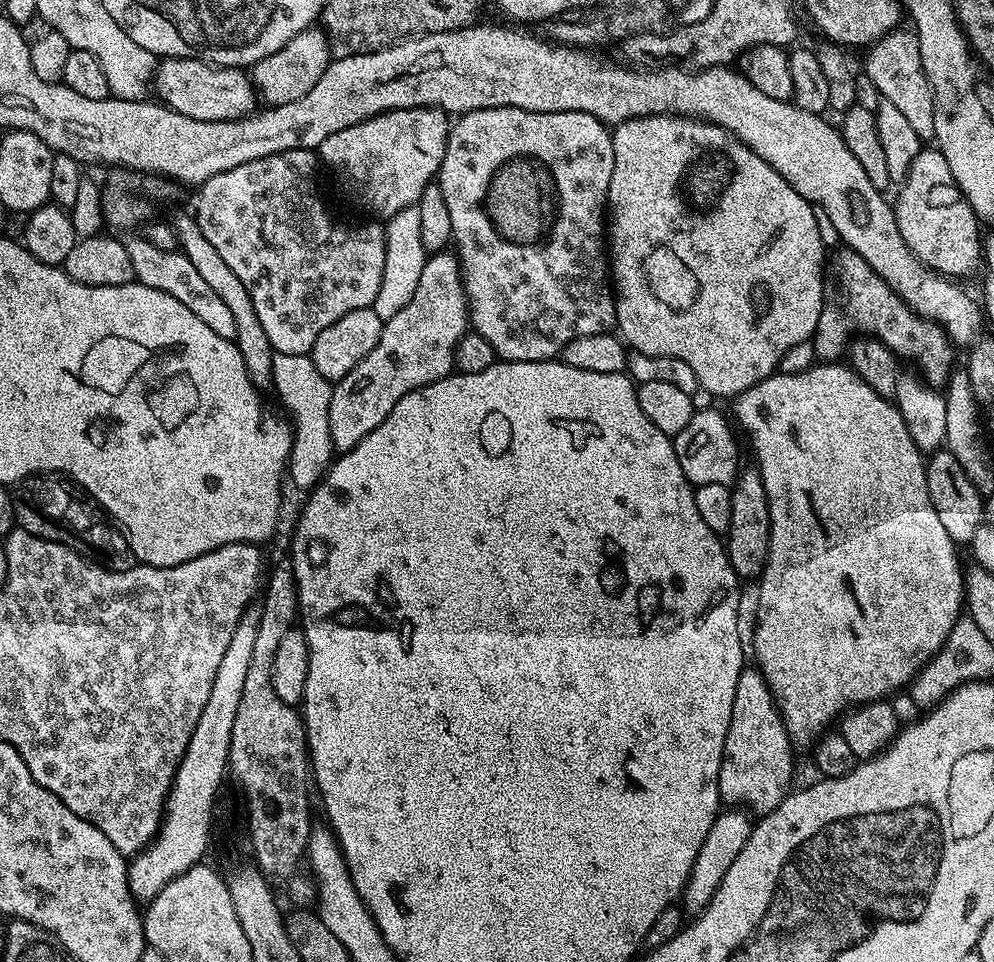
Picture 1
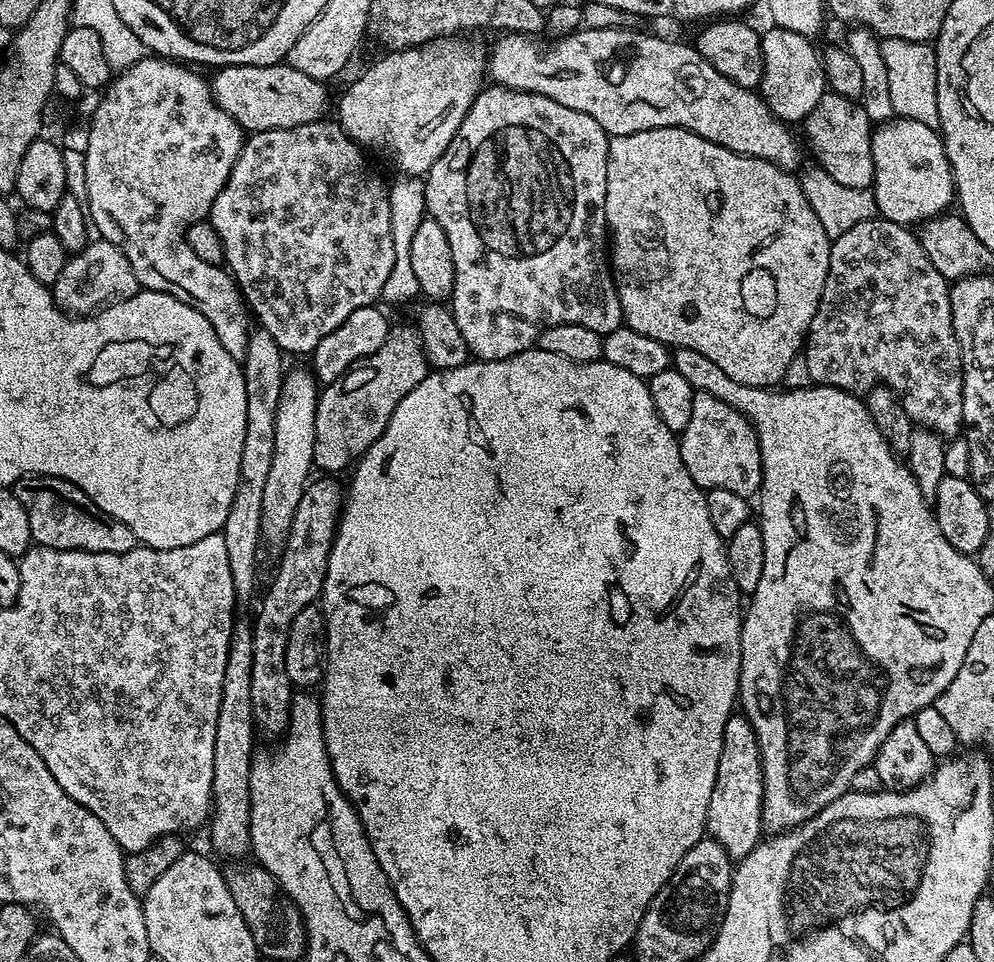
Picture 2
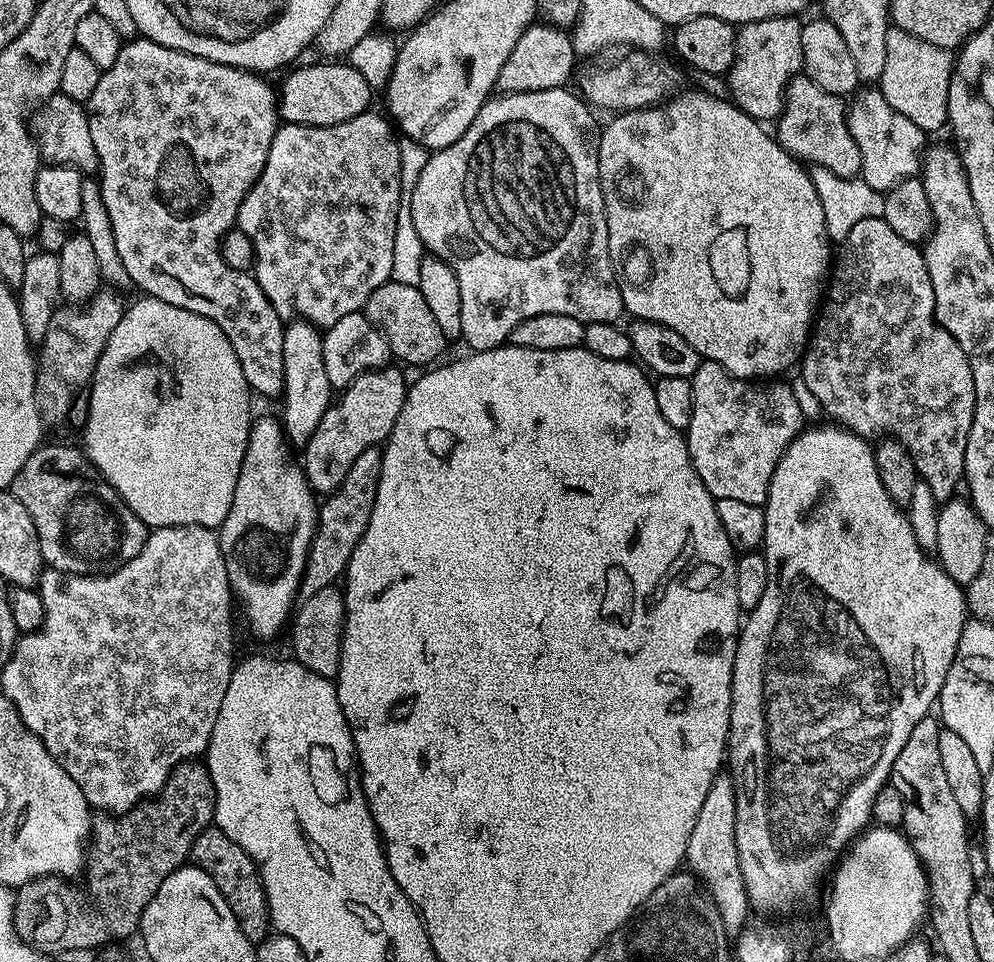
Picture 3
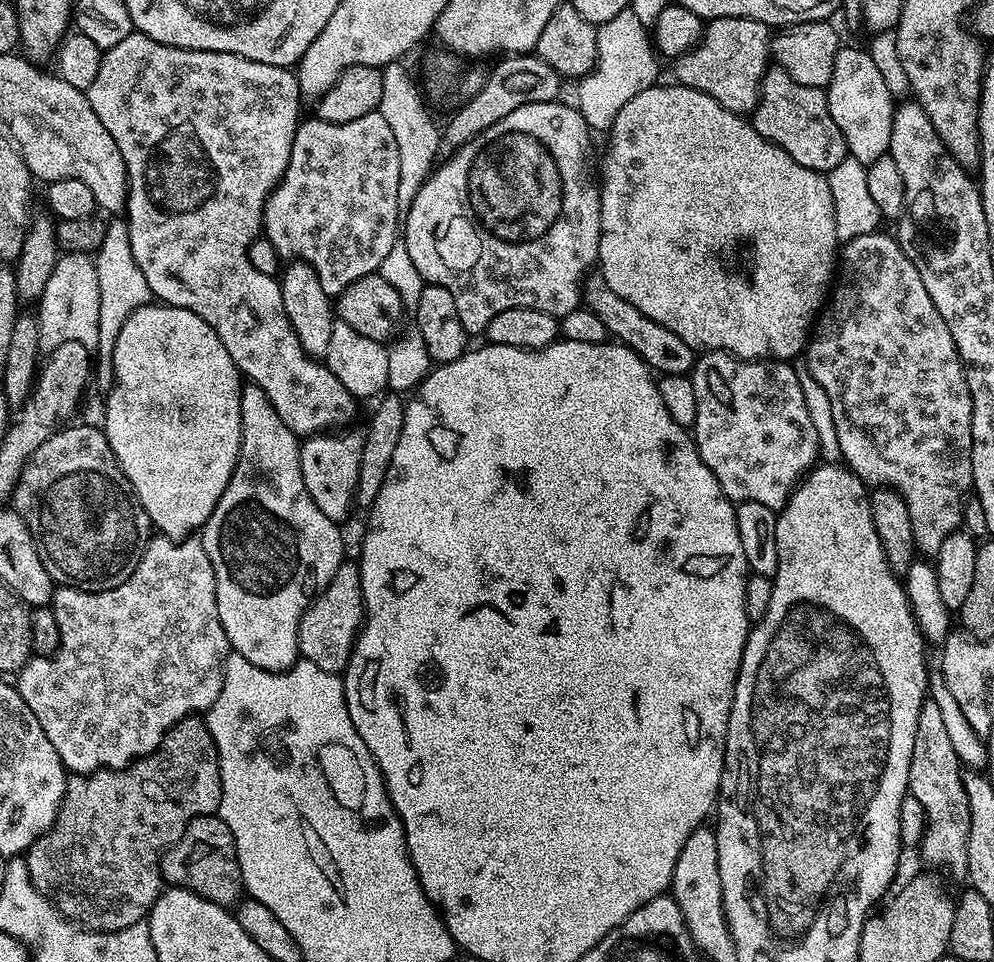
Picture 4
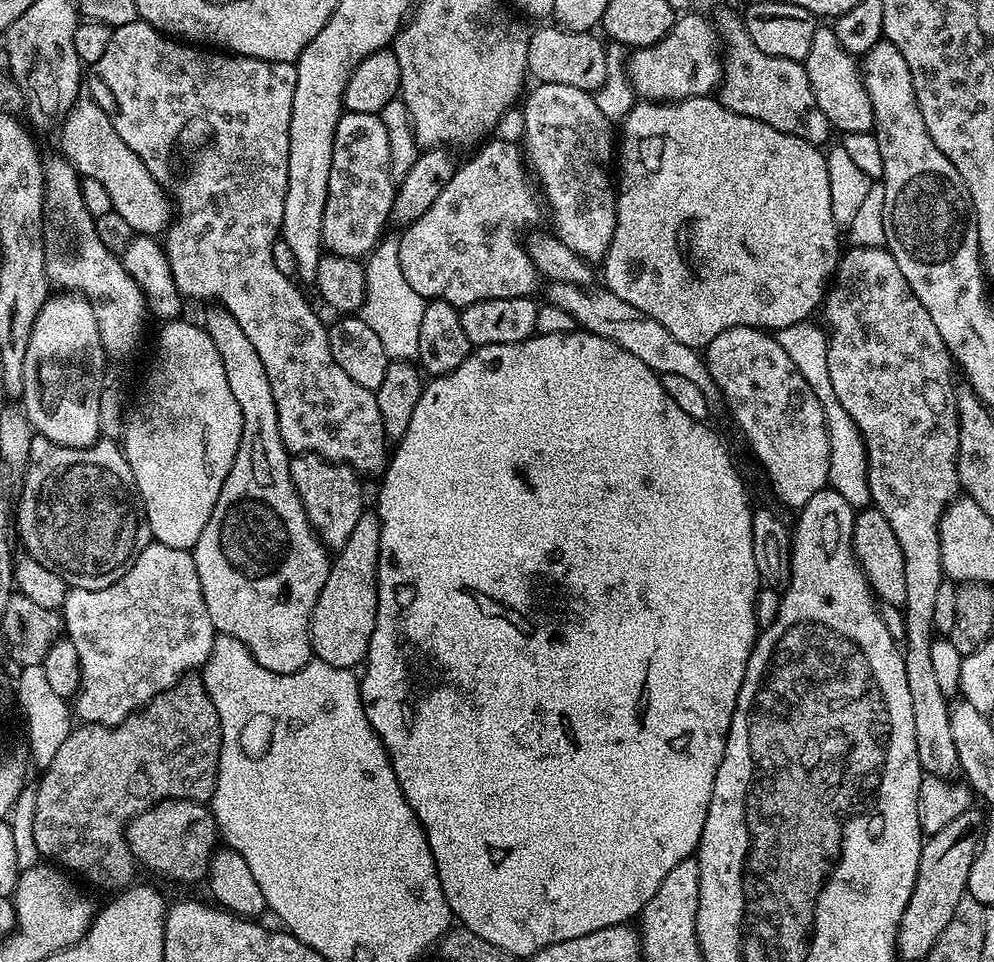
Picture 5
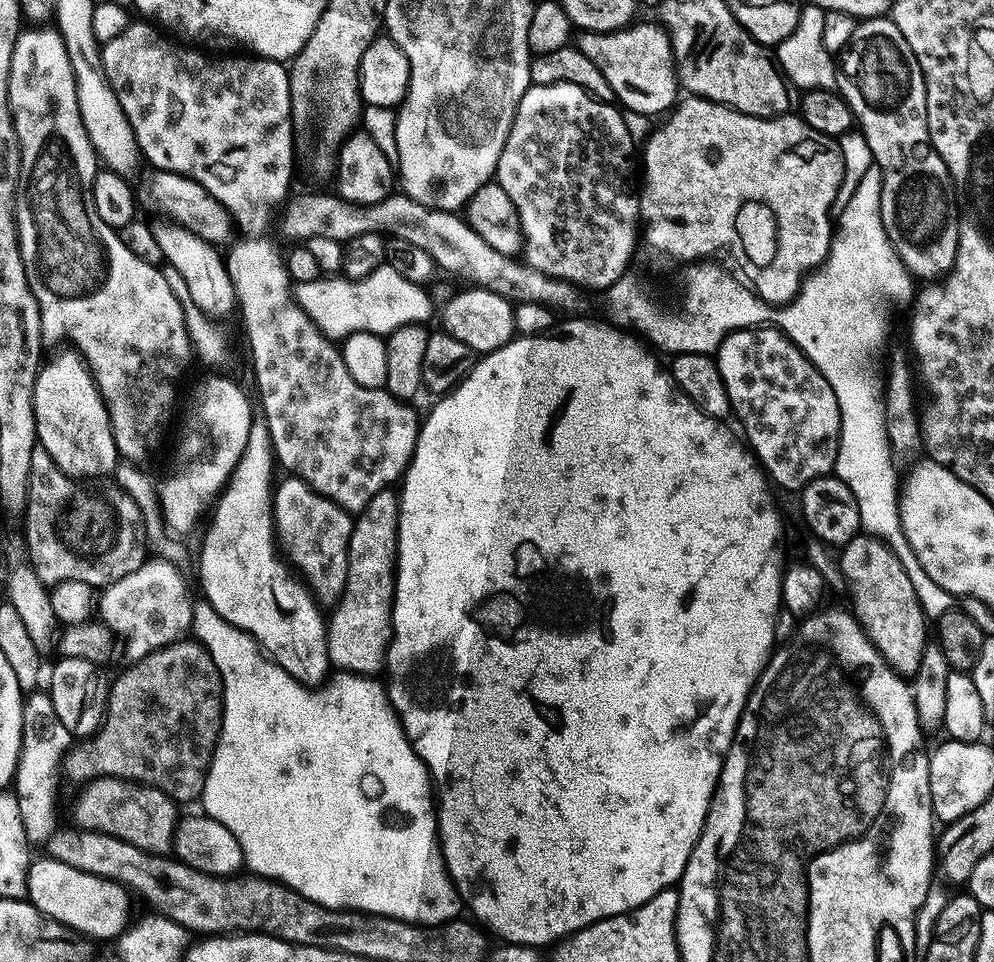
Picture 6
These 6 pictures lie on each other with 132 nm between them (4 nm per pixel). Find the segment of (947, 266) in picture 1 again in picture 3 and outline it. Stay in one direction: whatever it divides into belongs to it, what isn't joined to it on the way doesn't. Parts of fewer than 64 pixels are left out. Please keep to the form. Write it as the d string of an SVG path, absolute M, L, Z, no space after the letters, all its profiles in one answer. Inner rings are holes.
M868 86L851 97L848 109L848 129L858 144L860 175L867 186L878 193L887 194L903 180L913 179L921 171L922 157L926 151L926 134L910 118L898 114L886 98L882 98L879 87Z

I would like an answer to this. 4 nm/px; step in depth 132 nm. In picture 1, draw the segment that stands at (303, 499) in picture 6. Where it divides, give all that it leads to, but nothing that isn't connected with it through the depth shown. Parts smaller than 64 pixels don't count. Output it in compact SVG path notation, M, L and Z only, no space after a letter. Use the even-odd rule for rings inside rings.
M455 251L431 253L422 266L422 278L418 278L414 298L410 298L410 302L406 302L406 306L402 306L394 318L384 321L378 346L374 346L374 350L370 350L370 354L366 354L366 358L362 358L362 362L358 362L358 366L346 374L346 378L335 381L329 408L329 432L335 451L343 454L358 446L358 442L362 442L362 438L373 432L390 414L390 410L394 410L397 402L406 398L406 394L423 388L425 384L438 382L444 376L453 375L456 347L469 328L468 296L464 292L460 261Z

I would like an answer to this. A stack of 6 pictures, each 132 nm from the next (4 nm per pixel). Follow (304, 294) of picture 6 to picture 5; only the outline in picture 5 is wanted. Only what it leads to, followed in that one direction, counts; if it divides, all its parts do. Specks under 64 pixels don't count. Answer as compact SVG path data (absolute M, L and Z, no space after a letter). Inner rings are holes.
M385 235L367 257L364 264L366 294L358 315L374 334L378 334L389 361L412 362L418 354L418 333L426 300L414 290L414 286L410 286L410 282L406 282L406 274L402 274L402 262L398 262L399 245L399 235Z

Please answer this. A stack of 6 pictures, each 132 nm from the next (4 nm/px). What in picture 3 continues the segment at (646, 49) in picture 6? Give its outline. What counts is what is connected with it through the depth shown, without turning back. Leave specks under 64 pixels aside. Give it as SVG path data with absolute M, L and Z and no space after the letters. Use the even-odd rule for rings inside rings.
M775 16L743 25L736 33L736 57L726 73L728 92L733 104L755 120L772 122L784 109L784 89L788 81L801 71L802 27L796 16Z

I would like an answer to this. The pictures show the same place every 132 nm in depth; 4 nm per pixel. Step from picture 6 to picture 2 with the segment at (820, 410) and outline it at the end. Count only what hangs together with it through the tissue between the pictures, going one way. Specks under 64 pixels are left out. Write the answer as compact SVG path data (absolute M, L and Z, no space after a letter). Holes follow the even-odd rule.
M697 391L694 398L694 414L684 432L679 433L682 462L690 470L690 478L702 489L721 488L733 494L755 497L762 483L762 458L760 443L752 421L726 402L714 398L708 392Z

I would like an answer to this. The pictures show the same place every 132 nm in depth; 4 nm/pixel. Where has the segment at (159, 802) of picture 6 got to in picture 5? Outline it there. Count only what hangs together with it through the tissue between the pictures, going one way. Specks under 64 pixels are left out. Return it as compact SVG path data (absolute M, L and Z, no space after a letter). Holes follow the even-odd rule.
M164 800L135 816L128 823L126 835L137 865L145 864L158 875L180 884L203 881L212 854L218 848L218 829L212 809L199 800Z

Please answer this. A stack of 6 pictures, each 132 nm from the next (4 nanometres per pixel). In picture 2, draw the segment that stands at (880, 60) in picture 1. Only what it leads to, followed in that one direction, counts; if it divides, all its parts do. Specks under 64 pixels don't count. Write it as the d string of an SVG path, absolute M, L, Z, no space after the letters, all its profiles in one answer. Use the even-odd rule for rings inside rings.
M902 38L880 40L882 59L890 81L890 99L894 102L896 116L902 120L922 122L922 126L939 129L938 70L936 49L928 42L910 42Z

